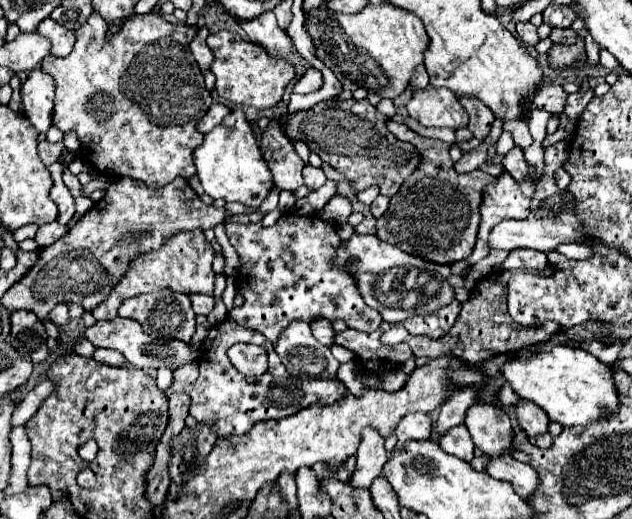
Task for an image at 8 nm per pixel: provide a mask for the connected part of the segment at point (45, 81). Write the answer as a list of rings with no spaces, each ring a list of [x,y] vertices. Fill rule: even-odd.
[[[43,71],[29,73],[21,87],[23,113],[39,133],[47,133],[53,119],[53,93],[55,81]]]

